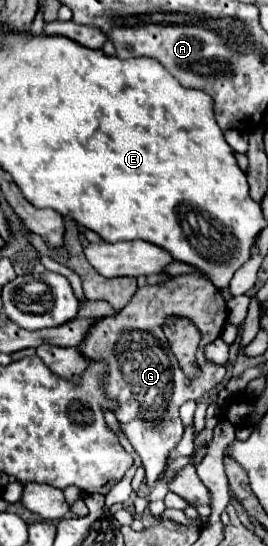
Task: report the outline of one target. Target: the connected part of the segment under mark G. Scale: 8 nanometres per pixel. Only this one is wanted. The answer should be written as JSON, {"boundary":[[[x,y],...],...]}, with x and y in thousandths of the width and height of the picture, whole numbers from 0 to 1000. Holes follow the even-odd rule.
{"boundary":[[[672,502],[604,520],[522,527],[493,553],[440,571],[440,579],[358,586],[291,634],[321,659],[388,659],[403,667],[388,722],[396,729],[440,736],[425,762],[448,773],[463,799],[530,839],[552,890],[582,886],[619,857],[634,828],[679,802],[679,769],[664,762],[664,747],[694,733],[761,729],[813,707],[813,700],[836,696],[836,670],[784,667],[761,656],[761,634],[828,612],[843,582],[843,549],[828,546],[821,531],[791,524],[791,516],[746,502]],[[627,582],[694,582],[754,608],[731,648],[731,659],[754,659],[754,689],[694,692],[694,685],[679,685],[604,608],[604,597]]]}

